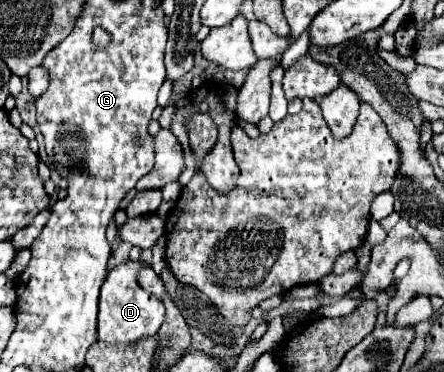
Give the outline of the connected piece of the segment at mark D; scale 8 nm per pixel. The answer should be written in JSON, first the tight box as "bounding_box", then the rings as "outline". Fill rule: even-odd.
{"bounding_box":[98,261,164,343],"outline":[[[126,261],[114,267],[102,289],[100,289],[100,311],[98,311],[98,341],[106,343],[122,343],[122,341],[138,341],[148,335],[154,335],[164,323],[164,305],[156,295],[150,295],[138,287],[136,273],[142,267],[142,261]]]}

